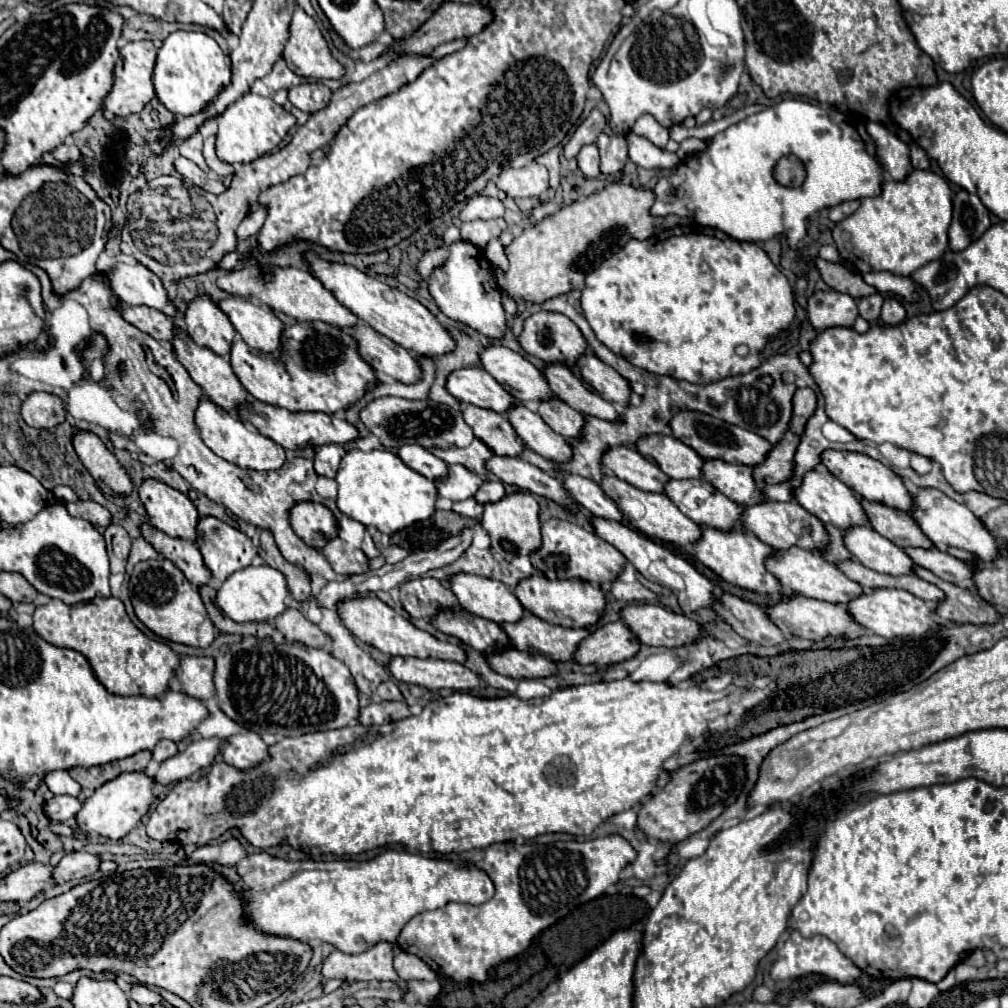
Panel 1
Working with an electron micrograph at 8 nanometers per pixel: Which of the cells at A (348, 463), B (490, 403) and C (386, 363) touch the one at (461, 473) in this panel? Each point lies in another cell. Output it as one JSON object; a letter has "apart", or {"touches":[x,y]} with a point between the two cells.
{"A":{"touches":[436,487]},"B":"apart","C":"apart"}

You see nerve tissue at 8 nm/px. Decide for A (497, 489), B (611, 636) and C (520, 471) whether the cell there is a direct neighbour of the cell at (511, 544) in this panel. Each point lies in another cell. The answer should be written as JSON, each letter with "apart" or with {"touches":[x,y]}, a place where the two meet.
{"A":{"touches":[496,500]},"B":"apart","C":{"touches":[529,492]}}

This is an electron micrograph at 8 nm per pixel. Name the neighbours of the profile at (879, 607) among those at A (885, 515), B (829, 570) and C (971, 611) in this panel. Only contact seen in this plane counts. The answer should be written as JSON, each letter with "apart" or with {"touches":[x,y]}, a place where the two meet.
{"A":"apart","B":{"touches":[855,598]},"C":{"touches":[935,612]}}

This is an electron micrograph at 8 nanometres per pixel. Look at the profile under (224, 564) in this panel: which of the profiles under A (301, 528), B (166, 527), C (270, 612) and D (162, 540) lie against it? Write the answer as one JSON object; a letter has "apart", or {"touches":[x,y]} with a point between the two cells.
{"A":"apart","B":{"touches":[197,529]},"C":{"touches":[236,570]},"D":{"touches":[203,559]}}

